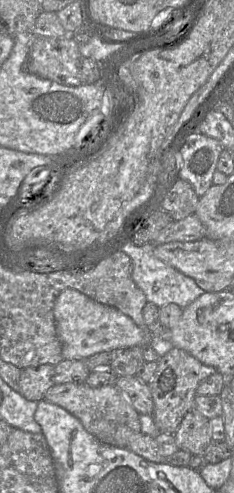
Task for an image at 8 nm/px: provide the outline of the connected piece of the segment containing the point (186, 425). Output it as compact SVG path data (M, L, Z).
M195 410L189 411L174 433L179 450L185 450L192 455L204 455L212 443L209 419Z

